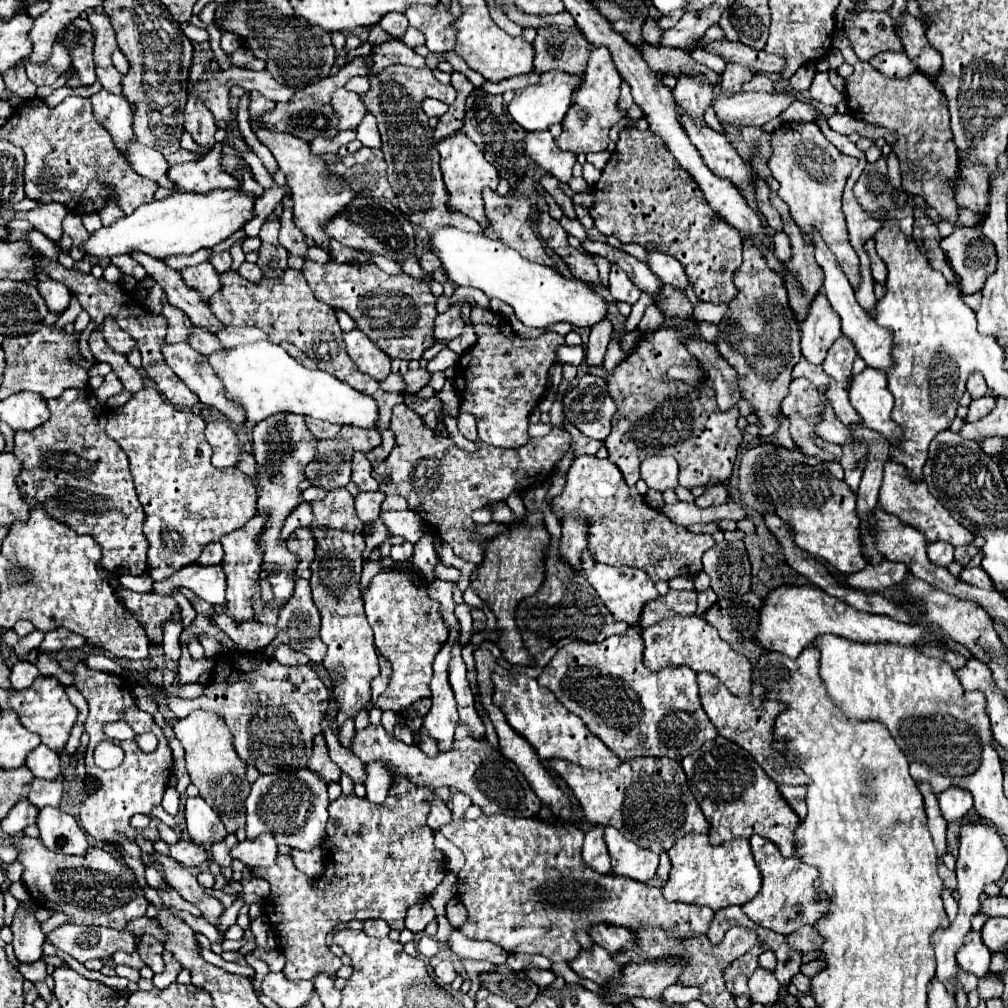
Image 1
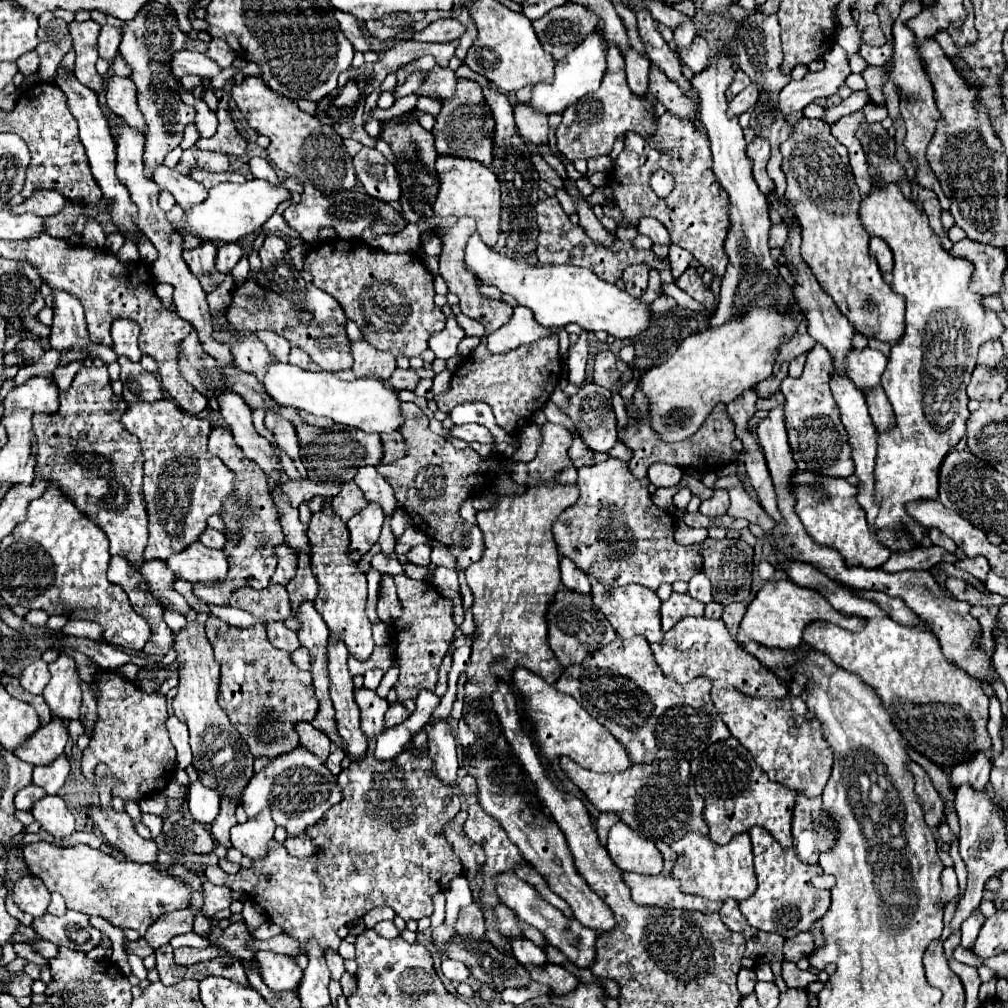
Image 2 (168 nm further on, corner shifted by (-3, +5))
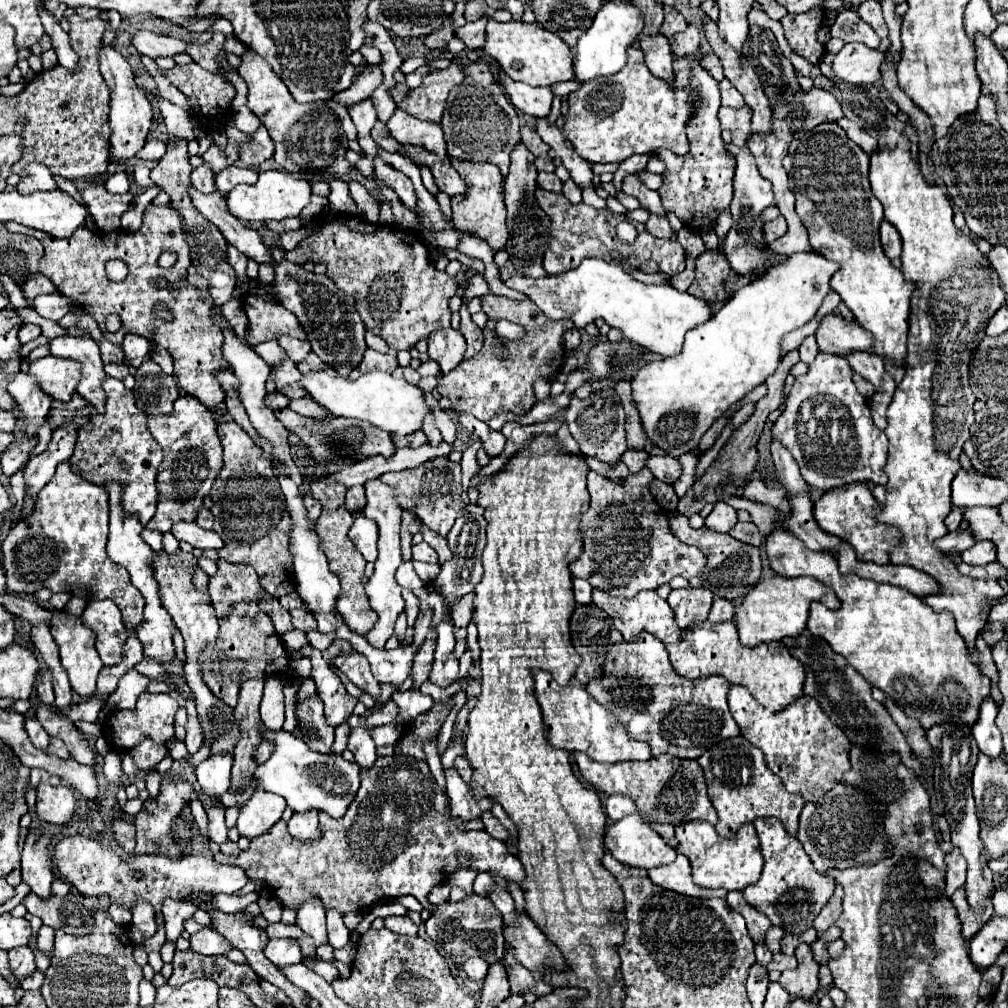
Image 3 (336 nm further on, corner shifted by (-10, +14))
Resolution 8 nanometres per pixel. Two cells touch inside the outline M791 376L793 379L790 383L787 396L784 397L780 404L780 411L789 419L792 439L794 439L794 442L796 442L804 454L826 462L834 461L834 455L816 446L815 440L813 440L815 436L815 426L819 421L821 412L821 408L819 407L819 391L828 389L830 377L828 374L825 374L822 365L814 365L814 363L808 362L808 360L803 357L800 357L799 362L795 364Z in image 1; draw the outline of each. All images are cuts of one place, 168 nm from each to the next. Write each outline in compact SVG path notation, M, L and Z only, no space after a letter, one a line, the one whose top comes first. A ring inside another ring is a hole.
M800 357L799 362L795 364L791 376L793 379L804 378L809 380L819 391L827 390L830 383L830 377L825 374L822 365L814 365L803 357Z
M795 378L780 404L780 411L789 419L792 439L804 454L826 462L834 461L834 455L816 446L813 440L821 412L819 401L819 390L809 380Z

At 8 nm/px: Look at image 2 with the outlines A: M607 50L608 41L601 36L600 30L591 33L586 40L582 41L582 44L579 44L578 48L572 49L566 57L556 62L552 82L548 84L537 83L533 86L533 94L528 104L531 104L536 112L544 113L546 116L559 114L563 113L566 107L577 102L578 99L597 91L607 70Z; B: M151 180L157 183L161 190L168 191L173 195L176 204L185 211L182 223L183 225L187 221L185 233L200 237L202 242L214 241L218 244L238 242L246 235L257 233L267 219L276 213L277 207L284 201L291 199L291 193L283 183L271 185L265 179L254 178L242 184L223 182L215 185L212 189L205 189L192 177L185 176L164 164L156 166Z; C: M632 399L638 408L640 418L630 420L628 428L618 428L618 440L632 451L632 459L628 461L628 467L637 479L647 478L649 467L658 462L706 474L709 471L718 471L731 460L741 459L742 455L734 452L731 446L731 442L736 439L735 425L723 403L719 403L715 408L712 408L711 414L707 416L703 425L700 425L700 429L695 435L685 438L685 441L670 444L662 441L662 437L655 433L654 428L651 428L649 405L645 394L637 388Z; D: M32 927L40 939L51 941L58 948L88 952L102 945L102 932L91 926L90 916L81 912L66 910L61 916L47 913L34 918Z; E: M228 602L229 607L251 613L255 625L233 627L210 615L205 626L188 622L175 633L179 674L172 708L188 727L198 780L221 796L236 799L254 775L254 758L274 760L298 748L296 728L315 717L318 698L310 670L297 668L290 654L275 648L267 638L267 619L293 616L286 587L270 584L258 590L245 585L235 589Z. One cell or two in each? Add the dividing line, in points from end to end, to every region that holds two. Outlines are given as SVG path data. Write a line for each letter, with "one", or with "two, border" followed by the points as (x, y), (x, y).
A: one
B: two, border (208, 189), (204, 200), (185, 211)
C: one
D: one
E: two, border (205, 626), (205, 633), (219, 664), (217, 702), (254, 757)

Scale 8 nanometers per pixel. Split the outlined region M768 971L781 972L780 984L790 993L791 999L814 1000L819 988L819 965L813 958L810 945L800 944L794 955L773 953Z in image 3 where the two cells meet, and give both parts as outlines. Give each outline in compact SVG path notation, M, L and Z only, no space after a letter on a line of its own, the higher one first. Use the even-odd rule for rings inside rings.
M800 944L793 955L797 961L797 968L790 971L782 971L780 984L790 993L791 999L803 998L814 1000L819 988L819 965L813 958L810 945Z
M773 953L772 960L770 964L768 964L767 970L778 970L779 972L782 971L790 971L795 970L798 964L796 961L795 956L793 955L786 955L784 953Z

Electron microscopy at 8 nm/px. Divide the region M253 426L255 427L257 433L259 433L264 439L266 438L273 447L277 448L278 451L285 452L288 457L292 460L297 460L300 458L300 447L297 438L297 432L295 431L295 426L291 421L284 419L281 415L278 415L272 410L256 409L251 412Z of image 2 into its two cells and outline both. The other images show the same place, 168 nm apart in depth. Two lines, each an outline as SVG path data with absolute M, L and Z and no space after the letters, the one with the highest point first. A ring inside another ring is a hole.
M256 409L254 411L251 412L251 416L252 416L252 422L253 422L253 426L255 427L257 433L259 433L262 437L264 437L264 439L266 438L273 447L276 448L276 439L273 435L273 433L271 433L271 431L269 431L265 425L265 412L266 410L264 409Z
M272 410L265 412L265 425L276 439L278 451L285 452L292 460L300 458L300 447L295 426Z

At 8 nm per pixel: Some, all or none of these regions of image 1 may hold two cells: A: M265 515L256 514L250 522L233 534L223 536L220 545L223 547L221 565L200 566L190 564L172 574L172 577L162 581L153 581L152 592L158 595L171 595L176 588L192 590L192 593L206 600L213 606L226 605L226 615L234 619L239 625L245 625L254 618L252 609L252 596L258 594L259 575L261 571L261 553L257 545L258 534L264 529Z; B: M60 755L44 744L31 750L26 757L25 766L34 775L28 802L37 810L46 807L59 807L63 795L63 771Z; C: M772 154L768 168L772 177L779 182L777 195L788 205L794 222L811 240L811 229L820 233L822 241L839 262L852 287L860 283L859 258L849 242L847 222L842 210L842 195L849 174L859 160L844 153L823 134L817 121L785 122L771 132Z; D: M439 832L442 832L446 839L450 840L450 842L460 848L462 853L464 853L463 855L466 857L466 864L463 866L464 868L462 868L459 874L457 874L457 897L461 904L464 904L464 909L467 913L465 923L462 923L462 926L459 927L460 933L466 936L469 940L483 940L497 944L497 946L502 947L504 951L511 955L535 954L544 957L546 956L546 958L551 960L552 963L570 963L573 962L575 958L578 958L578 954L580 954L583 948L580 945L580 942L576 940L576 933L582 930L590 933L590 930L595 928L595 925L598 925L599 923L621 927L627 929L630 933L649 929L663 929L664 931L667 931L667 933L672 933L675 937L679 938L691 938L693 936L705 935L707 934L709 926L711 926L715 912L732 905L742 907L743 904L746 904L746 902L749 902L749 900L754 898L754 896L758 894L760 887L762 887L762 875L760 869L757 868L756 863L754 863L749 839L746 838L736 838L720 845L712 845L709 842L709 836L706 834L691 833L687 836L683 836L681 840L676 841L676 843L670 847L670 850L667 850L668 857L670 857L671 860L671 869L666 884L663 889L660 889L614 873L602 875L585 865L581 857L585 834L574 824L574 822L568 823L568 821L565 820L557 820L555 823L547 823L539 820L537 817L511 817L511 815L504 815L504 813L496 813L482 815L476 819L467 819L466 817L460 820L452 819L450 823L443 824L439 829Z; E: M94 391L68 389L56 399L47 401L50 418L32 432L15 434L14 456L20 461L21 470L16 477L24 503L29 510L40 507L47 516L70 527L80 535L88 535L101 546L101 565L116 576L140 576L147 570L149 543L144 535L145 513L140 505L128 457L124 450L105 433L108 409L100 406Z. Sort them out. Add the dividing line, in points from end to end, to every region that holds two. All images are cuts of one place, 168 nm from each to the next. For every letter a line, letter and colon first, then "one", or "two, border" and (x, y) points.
A: two, border (221, 564), (221, 570), (226, 580), (226, 604)
B: two, border (62, 776), (55, 779), (35, 779)
C: one
D: two, border (663, 889), (662, 895), (666, 900), (706, 905), (714, 912)
E: one

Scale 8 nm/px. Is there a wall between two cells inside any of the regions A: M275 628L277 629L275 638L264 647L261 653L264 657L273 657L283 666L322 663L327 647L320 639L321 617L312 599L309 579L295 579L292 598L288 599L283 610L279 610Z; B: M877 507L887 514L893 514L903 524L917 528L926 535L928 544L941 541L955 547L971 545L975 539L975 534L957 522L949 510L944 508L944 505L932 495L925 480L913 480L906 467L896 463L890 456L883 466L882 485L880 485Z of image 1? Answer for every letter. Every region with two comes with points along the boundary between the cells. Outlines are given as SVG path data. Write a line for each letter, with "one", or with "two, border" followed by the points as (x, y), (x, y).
A: two, border (273, 656), (273, 651), (279, 645), (285, 644), (303, 653), (311, 662)
B: one

